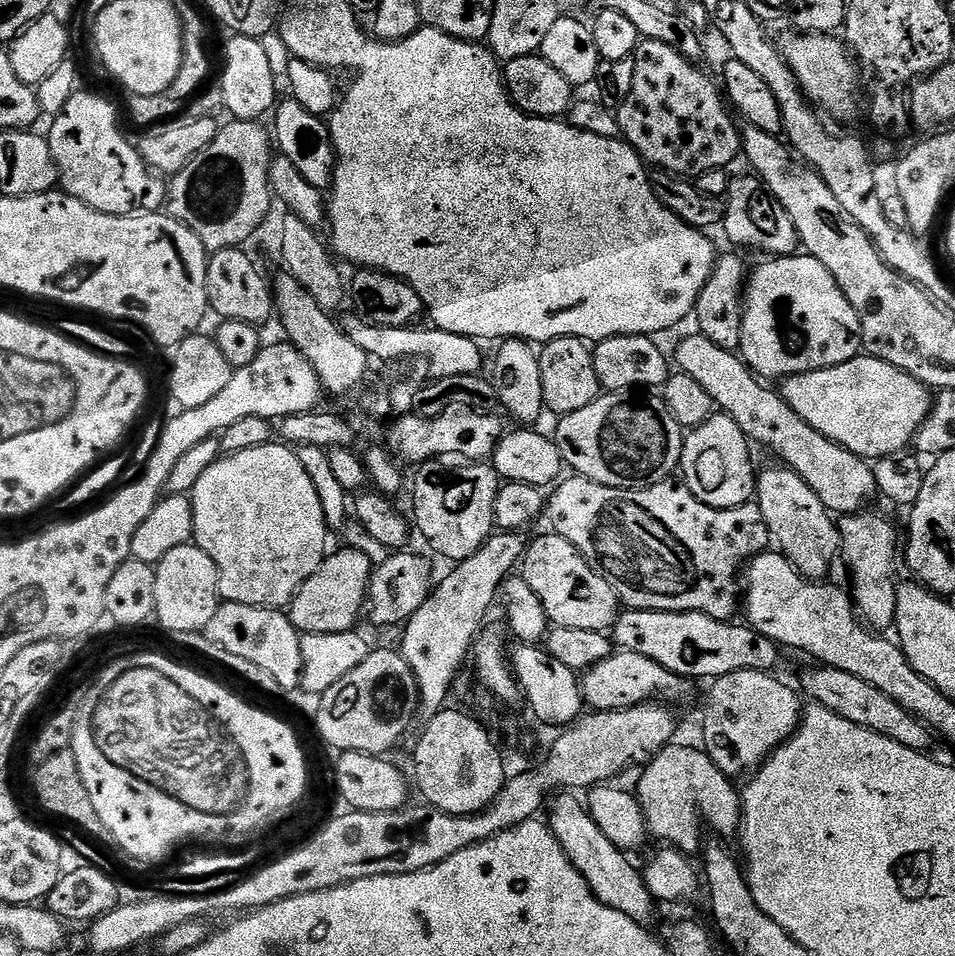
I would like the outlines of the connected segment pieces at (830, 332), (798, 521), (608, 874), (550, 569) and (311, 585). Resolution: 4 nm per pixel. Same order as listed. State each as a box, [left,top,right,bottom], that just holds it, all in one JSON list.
[[738,254,861,382],[754,466,840,581],[546,790,654,925],[522,534,622,632],[290,546,374,634]]

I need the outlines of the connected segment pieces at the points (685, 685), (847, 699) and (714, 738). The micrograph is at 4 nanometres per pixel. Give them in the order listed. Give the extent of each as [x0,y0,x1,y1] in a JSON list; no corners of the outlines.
[[580,650,692,712],[799,666,934,753],[702,670,802,778]]

